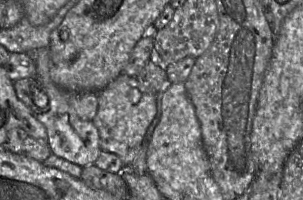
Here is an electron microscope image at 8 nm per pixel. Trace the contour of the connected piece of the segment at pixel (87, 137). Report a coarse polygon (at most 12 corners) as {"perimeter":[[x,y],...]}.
{"perimeter":[[51,79],[39,83],[49,107],[36,114],[52,153],[82,167],[101,148]]}

